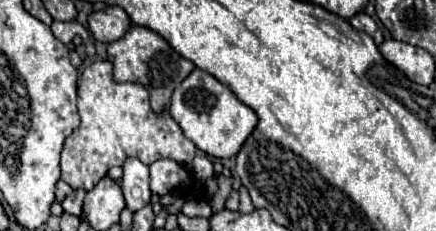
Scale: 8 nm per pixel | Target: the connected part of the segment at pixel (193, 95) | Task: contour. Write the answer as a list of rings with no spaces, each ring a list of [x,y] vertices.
[[[194,68],[190,76],[172,92],[170,114],[182,128],[184,136],[188,136],[196,144],[196,148],[216,158],[236,156],[258,124],[258,116],[252,108],[242,104],[230,88],[226,88],[212,74],[200,68]]]

